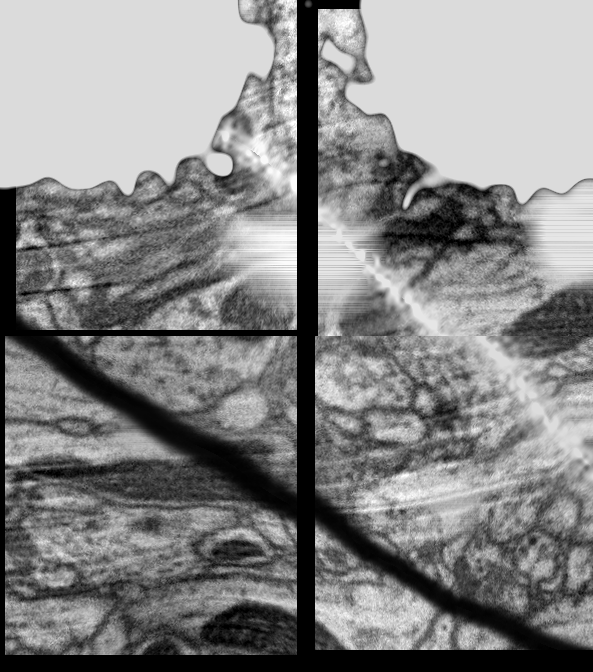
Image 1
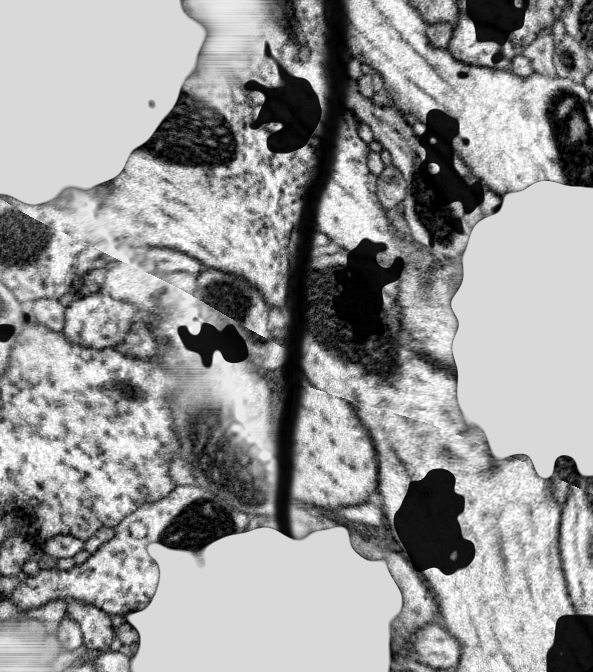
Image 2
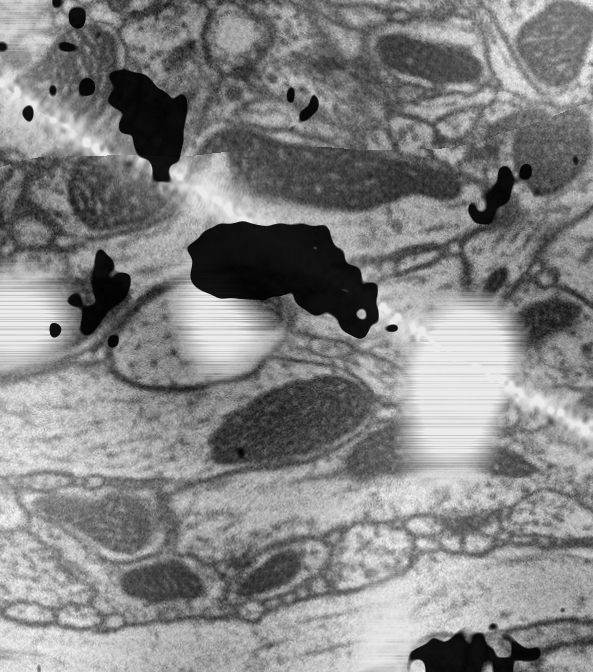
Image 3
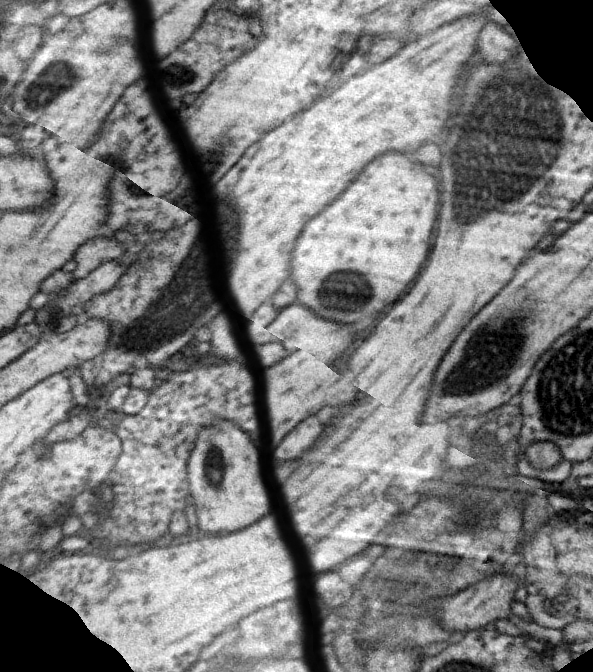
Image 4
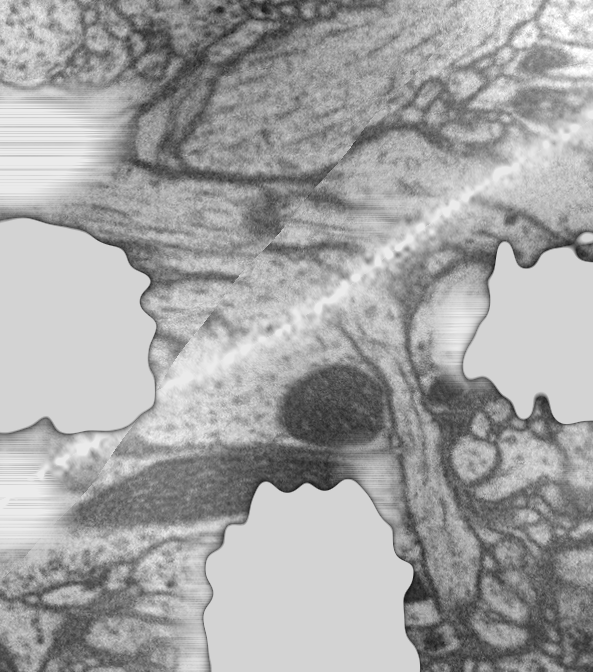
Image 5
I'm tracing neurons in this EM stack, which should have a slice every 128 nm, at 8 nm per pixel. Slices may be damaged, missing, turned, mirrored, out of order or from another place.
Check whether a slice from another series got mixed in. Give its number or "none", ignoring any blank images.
none

